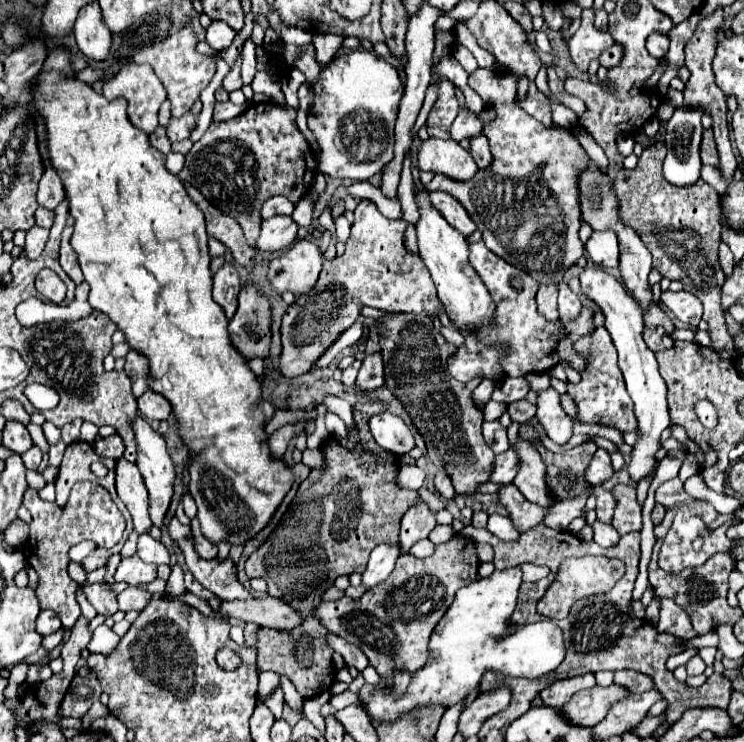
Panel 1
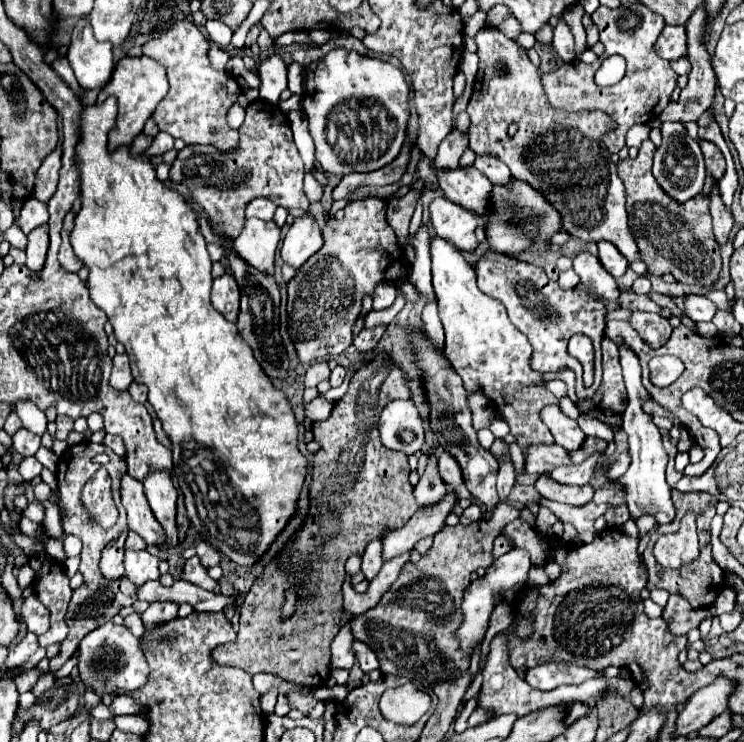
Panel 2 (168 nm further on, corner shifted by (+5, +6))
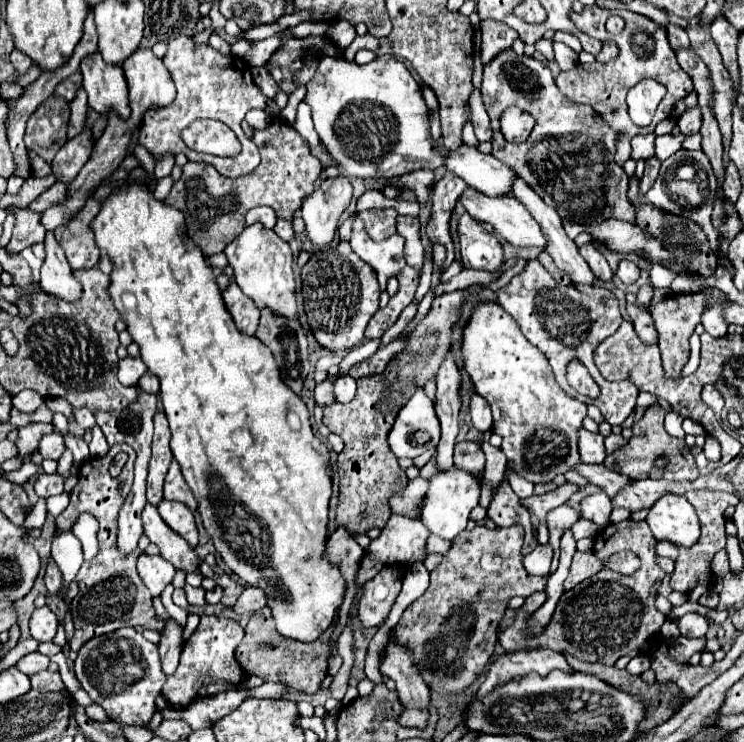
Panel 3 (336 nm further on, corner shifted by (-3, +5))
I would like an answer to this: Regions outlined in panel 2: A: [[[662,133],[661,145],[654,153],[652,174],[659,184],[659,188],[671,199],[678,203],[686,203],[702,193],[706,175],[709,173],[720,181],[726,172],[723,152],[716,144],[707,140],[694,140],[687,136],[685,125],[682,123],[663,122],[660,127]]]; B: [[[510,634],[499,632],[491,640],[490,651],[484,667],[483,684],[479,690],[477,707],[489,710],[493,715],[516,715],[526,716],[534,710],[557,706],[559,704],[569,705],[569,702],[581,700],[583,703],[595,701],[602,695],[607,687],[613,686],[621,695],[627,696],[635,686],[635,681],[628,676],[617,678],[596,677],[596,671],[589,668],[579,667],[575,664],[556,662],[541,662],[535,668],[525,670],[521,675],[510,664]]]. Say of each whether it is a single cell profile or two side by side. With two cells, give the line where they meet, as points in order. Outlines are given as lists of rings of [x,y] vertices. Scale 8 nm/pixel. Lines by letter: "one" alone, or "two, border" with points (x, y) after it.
A: two, border (699, 141), (698, 144), (704, 161), (704, 169), (707, 173)
B: two, border (523, 675), (530, 686), (540, 690), (550, 690), (560, 684), (580, 684), (594, 678)

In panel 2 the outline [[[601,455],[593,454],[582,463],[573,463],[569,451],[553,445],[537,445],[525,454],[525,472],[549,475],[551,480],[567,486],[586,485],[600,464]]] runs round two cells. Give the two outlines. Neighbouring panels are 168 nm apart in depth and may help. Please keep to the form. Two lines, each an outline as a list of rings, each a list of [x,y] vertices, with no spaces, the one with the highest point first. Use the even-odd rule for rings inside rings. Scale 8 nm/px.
[[[556,443],[531,447],[525,454],[525,472],[528,474],[550,475],[554,468],[569,467],[573,464],[569,451]]]
[[[593,454],[582,463],[575,463],[569,467],[557,467],[550,472],[549,478],[558,484],[567,486],[586,485],[591,480],[593,472],[598,468],[596,462],[600,464],[601,455]]]

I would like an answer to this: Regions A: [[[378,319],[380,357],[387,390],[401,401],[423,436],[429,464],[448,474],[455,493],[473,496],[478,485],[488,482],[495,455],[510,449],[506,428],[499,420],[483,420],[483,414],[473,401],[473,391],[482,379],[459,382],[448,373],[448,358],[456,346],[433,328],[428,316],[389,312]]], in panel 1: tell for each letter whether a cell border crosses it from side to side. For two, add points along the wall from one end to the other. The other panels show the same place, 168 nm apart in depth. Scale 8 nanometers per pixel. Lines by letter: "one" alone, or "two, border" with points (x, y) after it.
A: two, border (483, 420), (479, 424), (479, 432), (485, 443), (496, 453)

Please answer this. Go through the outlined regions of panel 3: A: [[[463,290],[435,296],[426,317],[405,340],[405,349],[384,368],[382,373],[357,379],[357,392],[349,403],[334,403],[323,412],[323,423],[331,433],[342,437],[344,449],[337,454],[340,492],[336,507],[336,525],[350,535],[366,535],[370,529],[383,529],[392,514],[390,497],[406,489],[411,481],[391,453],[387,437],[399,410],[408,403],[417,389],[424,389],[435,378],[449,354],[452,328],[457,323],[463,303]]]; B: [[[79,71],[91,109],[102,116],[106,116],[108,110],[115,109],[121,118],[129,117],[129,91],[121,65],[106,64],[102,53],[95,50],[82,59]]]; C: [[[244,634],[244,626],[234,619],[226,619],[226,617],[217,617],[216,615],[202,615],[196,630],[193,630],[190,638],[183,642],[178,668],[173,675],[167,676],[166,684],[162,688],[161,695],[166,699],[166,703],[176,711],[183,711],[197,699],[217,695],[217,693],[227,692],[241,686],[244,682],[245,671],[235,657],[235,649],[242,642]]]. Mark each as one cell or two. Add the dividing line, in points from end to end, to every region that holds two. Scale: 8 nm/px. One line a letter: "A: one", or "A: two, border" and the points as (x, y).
A: one
B: one
C: one

